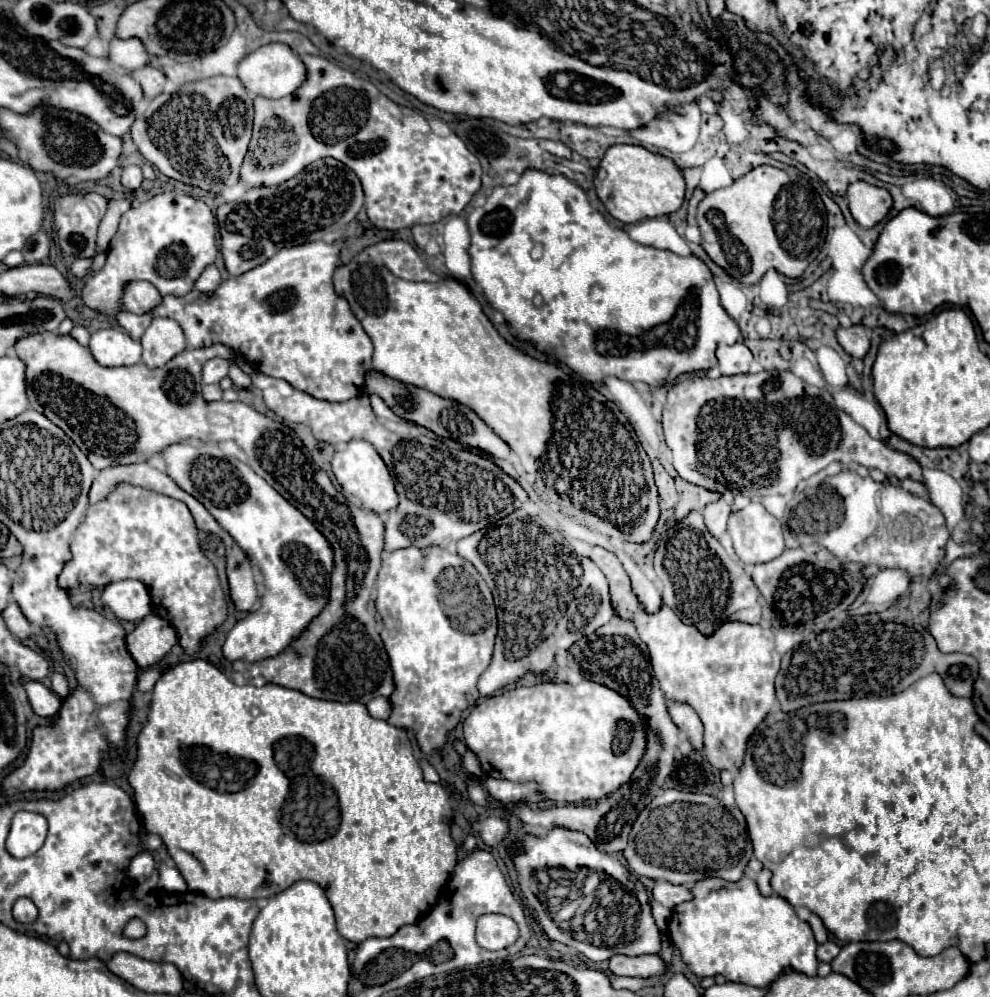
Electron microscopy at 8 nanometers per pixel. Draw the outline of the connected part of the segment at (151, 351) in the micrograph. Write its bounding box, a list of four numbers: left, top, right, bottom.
[142,318,184,368]

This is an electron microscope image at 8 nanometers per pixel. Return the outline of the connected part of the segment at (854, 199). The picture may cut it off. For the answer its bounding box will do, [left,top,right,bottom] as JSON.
[846,182,892,228]

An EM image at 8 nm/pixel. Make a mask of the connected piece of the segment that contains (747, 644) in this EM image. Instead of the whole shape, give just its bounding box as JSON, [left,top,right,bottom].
[590,546,780,774]

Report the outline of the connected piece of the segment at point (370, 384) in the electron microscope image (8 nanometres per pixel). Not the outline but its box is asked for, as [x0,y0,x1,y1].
[362,370,510,460]

